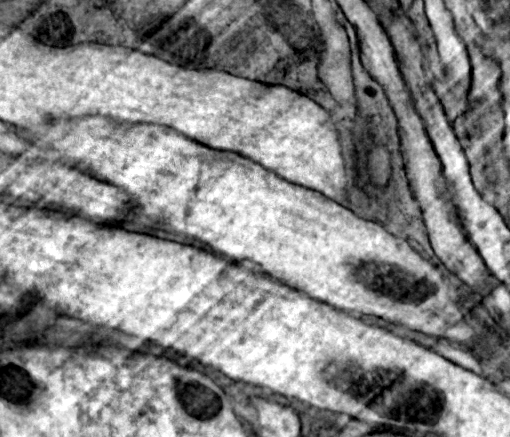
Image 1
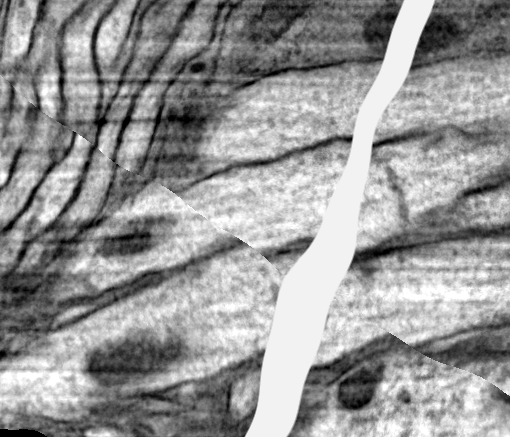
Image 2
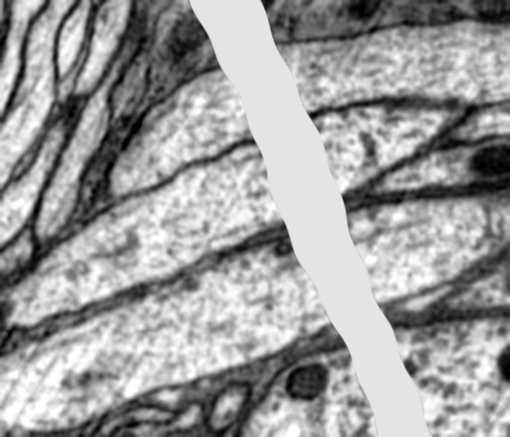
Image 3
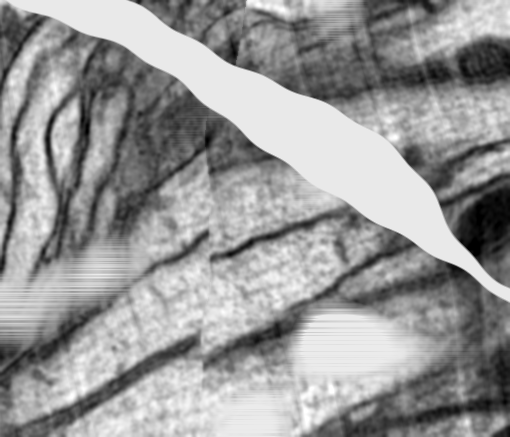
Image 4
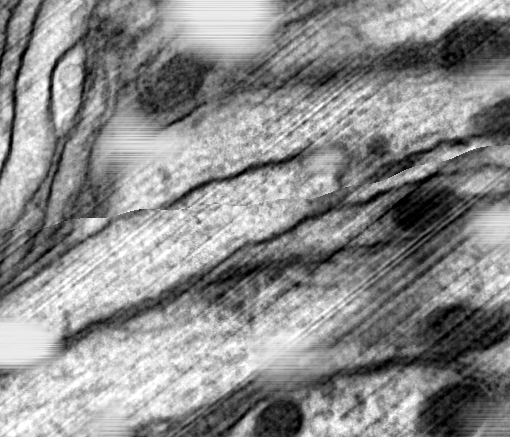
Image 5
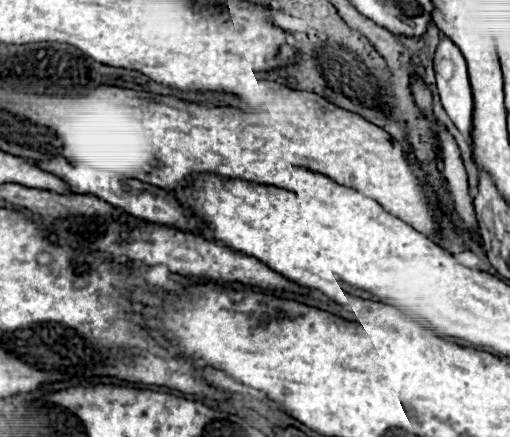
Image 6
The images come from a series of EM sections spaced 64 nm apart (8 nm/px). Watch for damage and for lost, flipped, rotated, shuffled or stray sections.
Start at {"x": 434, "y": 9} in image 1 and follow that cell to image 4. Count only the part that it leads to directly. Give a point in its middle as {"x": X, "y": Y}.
{"x": 65, "y": 131}

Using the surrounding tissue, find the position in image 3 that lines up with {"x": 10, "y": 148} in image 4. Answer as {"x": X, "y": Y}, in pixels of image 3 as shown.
{"x": 18, "y": 49}

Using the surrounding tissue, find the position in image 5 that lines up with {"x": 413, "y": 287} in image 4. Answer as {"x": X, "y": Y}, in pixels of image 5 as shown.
{"x": 367, "y": 244}

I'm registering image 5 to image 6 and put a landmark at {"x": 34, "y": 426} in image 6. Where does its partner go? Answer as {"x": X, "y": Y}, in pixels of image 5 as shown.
{"x": 467, "y": 412}

